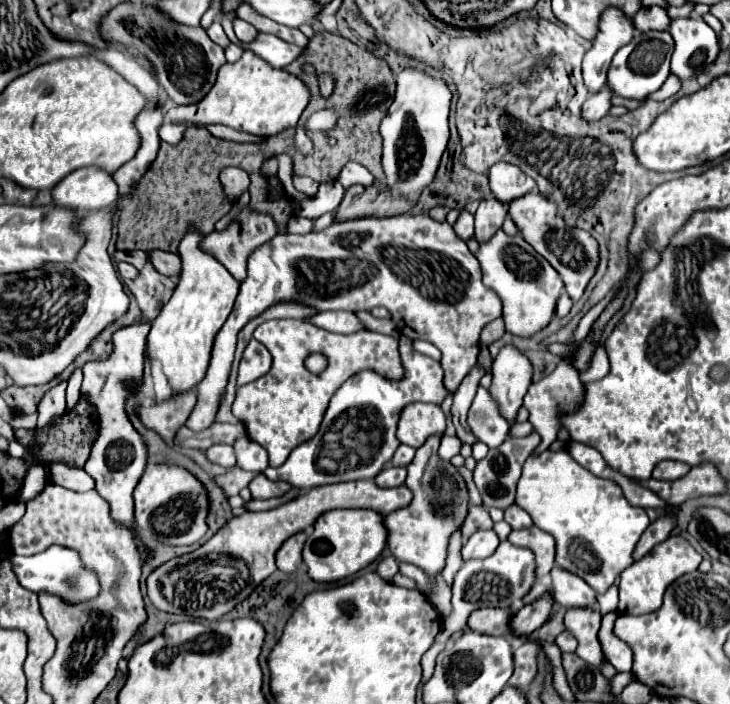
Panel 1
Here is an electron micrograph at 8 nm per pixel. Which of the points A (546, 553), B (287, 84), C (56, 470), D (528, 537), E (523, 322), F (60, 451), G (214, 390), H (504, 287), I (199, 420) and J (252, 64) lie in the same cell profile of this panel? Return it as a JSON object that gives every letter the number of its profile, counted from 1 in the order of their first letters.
{"A":1,"B":2,"C":3,"D":1,"E":4,"F":5,"G":6,"H":4,"I":6,"J":2}

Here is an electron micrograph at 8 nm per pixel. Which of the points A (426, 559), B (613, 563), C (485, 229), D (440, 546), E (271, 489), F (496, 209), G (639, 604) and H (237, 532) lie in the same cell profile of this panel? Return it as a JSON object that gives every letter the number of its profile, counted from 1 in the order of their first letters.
{"A":1,"B":2,"C":3,"D":1,"E":4,"F":3,"G":5,"H":6}

